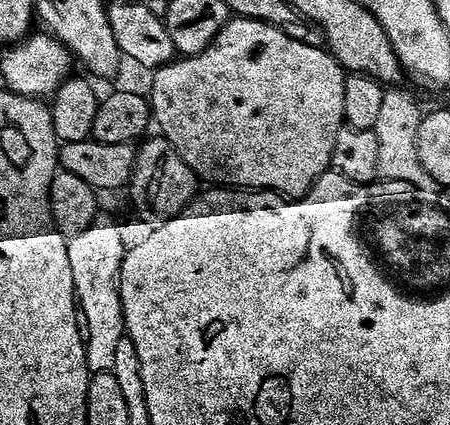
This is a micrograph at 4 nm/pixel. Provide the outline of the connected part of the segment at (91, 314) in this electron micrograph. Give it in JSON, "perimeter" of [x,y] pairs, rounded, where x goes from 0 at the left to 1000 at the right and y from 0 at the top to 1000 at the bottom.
{"perimeter":[[[229,504],[213,506],[211,518],[180,551],[147,558],[153,598],[153,635],[162,645],[162,682],[180,772],[189,784],[196,878],[244,875],[251,861],[251,824],[260,805],[278,798],[273,732],[264,699],[264,638],[278,591],[273,546]]]}

